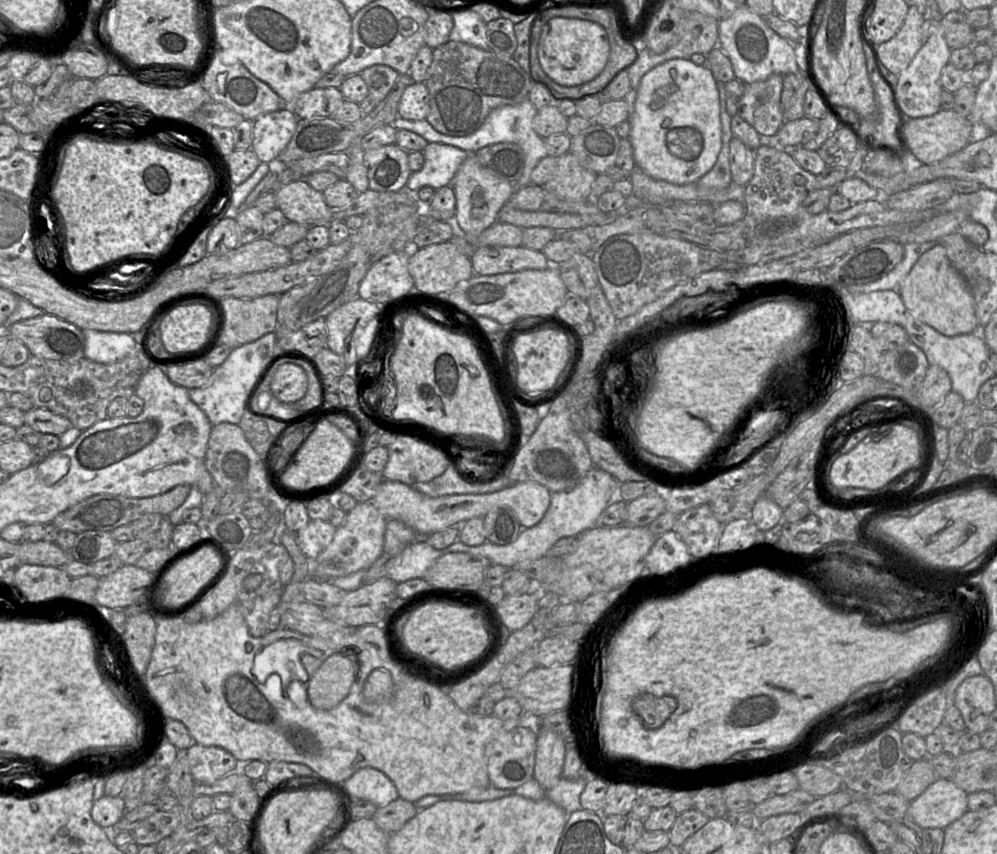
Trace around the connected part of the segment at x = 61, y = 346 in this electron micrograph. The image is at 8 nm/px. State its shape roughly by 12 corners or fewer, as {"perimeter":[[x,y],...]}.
{"perimeter":[[44,313],[8,332],[39,358],[77,362],[83,330]]}

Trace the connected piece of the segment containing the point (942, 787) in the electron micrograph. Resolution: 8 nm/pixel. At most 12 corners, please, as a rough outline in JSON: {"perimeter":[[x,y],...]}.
{"perimeter":[[937,778],[909,805],[921,828],[945,829],[968,810],[968,794]]}

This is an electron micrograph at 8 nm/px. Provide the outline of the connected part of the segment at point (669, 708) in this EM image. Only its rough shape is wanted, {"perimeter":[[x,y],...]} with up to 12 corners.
{"perimeter":[[649,693],[632,700],[644,729],[657,729],[677,707],[672,695]]}

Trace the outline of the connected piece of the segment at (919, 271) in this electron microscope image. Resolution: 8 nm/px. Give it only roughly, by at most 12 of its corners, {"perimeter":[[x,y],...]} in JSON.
{"perimeter":[[936,244],[899,288],[945,336],[978,332],[975,302]]}

